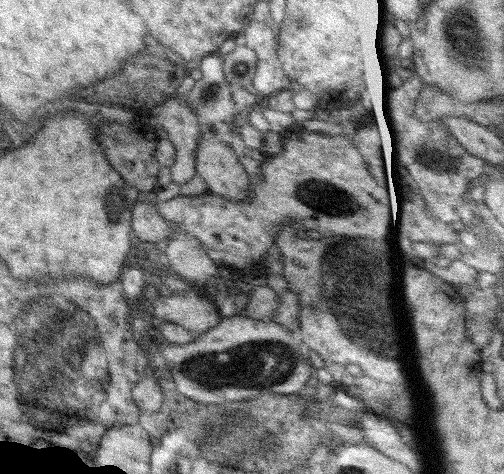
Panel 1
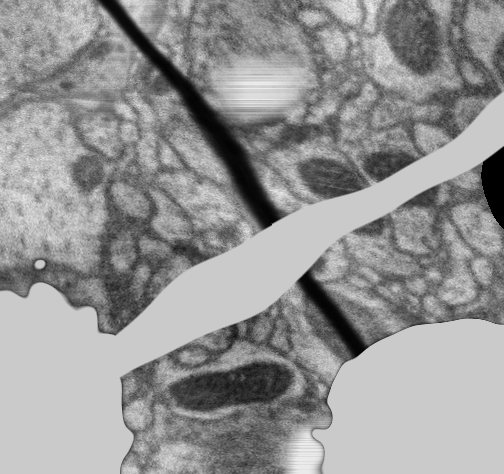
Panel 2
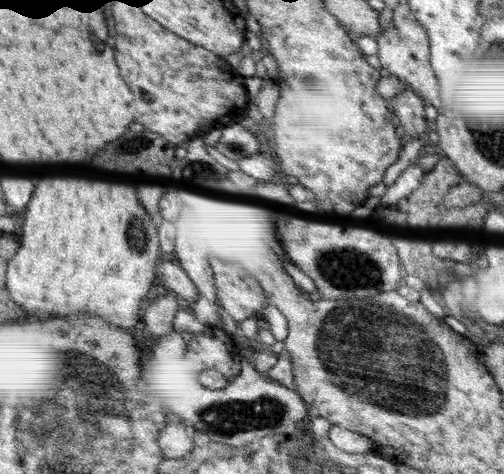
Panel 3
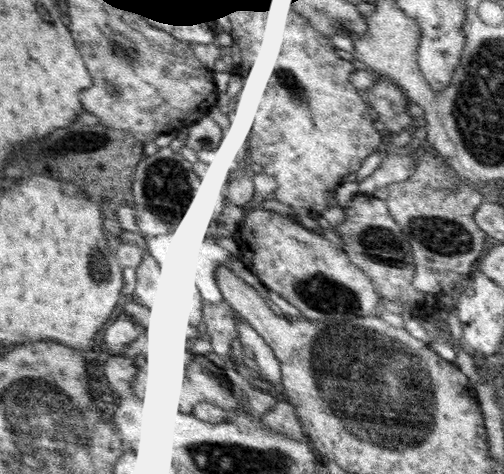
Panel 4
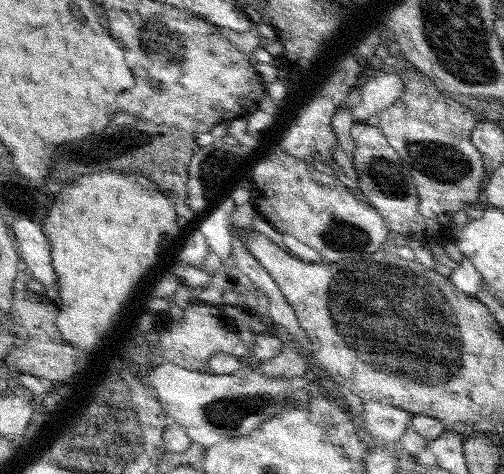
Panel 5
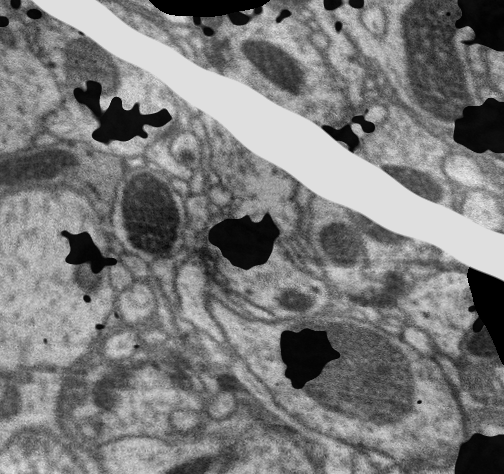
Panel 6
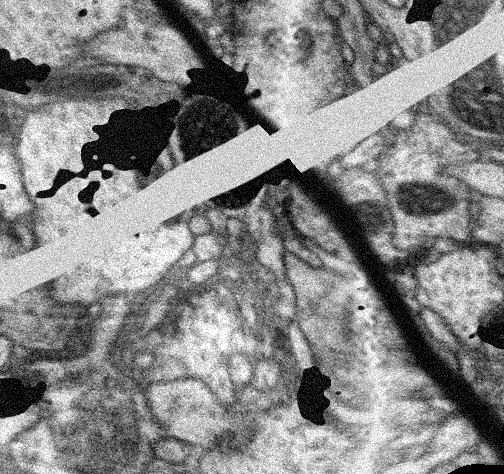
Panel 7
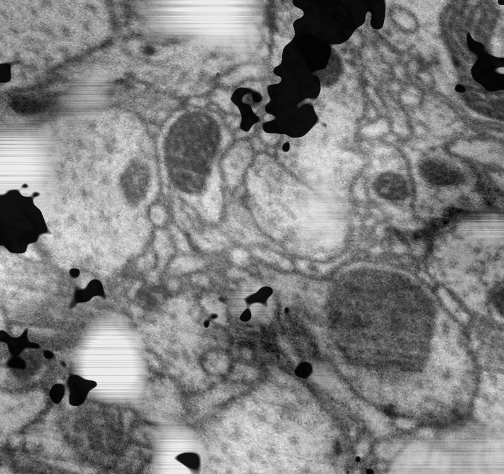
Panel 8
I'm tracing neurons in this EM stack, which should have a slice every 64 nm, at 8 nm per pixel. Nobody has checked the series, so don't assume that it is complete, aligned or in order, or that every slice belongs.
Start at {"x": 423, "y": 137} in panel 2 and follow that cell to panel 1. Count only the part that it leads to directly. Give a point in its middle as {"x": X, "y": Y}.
{"x": 482, "y": 142}

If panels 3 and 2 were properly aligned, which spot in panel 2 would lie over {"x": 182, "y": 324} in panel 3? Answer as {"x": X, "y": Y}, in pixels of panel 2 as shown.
{"x": 144, "y": 244}

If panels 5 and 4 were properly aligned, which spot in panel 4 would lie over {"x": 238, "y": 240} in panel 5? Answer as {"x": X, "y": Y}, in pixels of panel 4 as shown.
{"x": 225, "y": 291}

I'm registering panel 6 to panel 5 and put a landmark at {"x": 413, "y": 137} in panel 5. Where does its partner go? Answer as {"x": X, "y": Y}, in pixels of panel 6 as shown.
{"x": 391, "y": 164}

